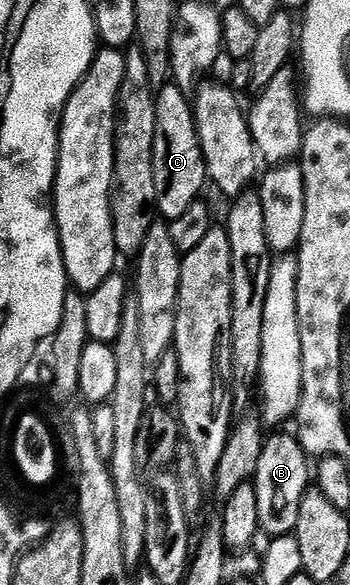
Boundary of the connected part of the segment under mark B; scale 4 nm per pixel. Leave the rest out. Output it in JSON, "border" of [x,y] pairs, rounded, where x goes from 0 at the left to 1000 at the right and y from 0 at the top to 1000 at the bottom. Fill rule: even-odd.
{"border":[[[846,744],[829,745],[769,745],[751,762],[751,776],[740,783],[729,826],[729,846],[737,851],[737,892],[749,911],[771,909],[771,918],[820,916],[840,908],[854,885],[857,860],[869,844],[889,832],[889,786],[869,766],[860,762],[857,750]]]}

